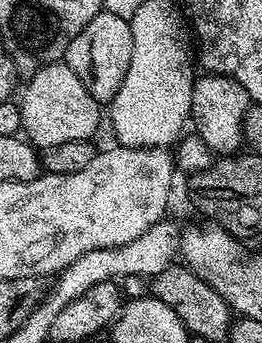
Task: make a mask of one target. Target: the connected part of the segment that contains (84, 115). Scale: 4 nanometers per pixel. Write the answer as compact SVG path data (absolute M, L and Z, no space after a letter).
M66 63L42 66L35 74L27 77L28 84L18 96L22 114L22 132L37 149L49 150L63 143L92 140L100 128L101 101L92 97L90 90L82 86L82 78L70 70Z

